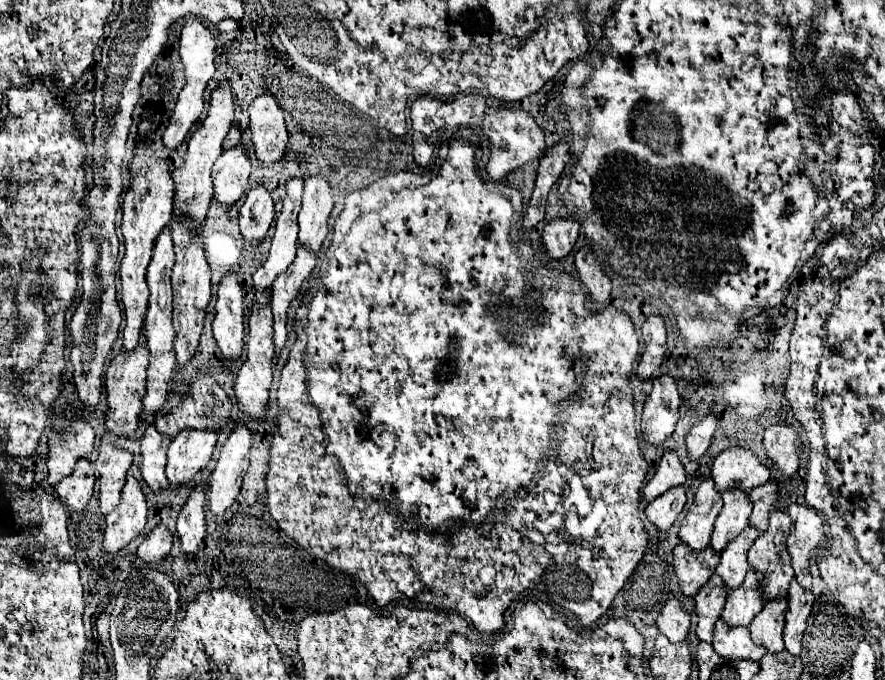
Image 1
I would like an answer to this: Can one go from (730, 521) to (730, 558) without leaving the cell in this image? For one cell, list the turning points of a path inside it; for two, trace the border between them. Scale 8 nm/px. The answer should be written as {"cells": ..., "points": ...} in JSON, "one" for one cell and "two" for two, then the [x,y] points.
{"cells":"two","points":[[720,554],[749,525]]}

